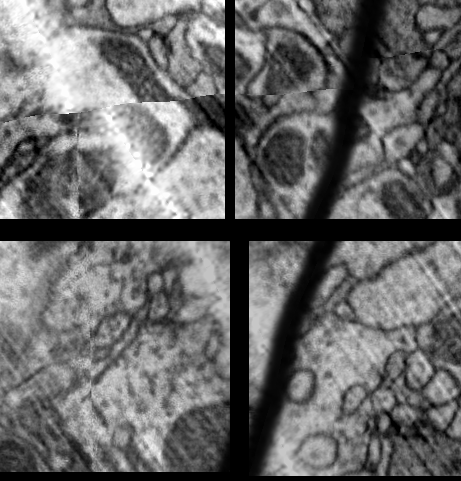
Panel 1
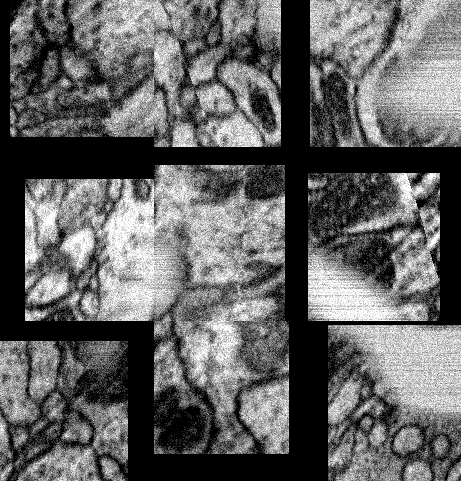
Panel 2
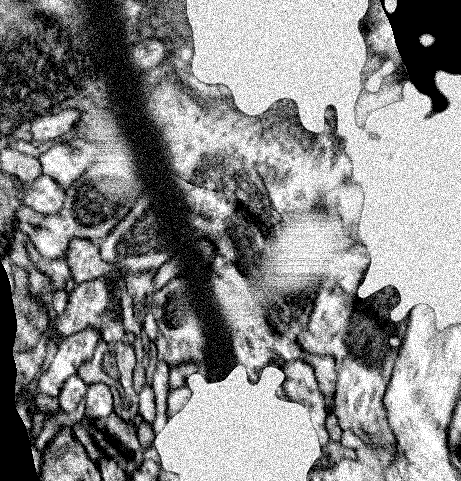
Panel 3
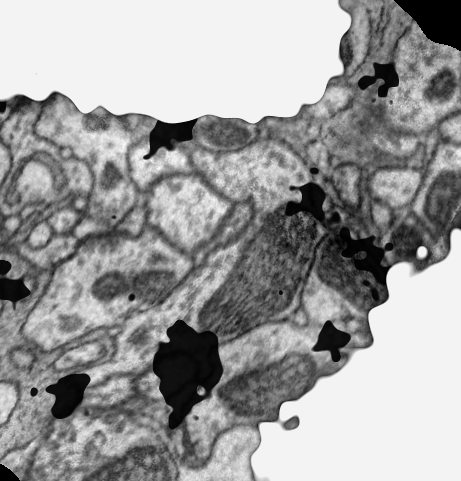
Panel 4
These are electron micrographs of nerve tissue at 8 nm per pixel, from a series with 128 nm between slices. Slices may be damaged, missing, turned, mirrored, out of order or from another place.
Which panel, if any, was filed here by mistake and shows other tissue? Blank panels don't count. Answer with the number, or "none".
none

